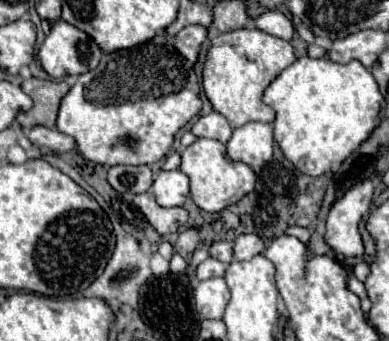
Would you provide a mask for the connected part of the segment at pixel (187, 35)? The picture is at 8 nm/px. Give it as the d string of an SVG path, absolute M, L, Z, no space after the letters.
M185 26L173 38L173 46L179 50L179 54L183 58L187 58L189 62L195 62L199 56L199 48L201 48L203 40L205 40L205 26Z

